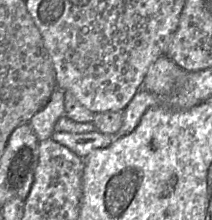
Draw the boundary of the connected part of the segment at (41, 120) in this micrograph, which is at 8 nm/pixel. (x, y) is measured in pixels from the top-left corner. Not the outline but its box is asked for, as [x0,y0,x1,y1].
[28,88,64,141]

